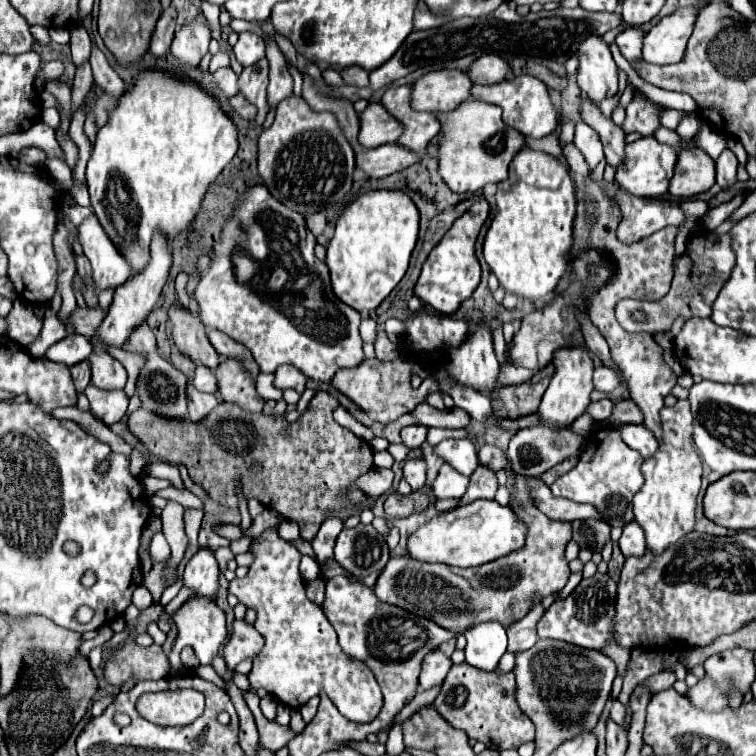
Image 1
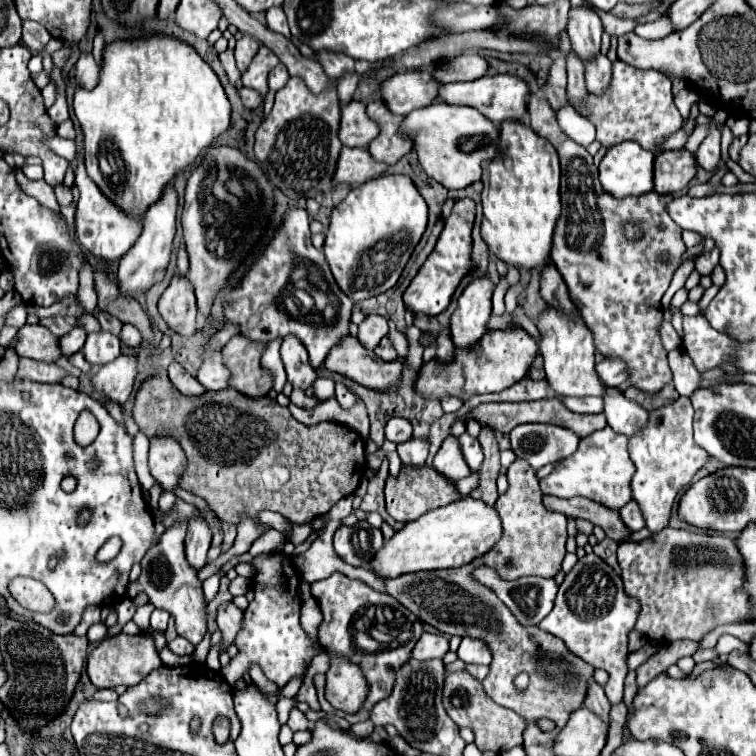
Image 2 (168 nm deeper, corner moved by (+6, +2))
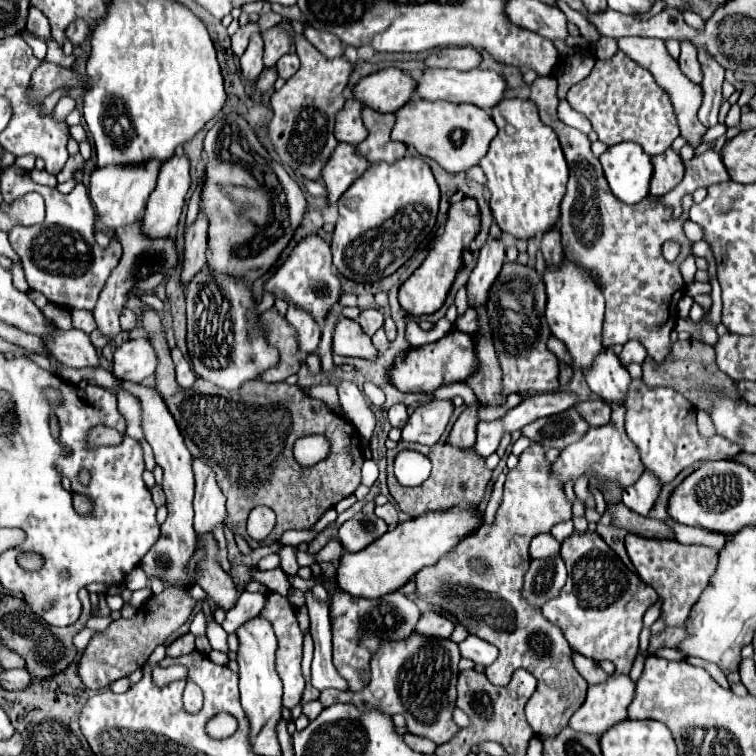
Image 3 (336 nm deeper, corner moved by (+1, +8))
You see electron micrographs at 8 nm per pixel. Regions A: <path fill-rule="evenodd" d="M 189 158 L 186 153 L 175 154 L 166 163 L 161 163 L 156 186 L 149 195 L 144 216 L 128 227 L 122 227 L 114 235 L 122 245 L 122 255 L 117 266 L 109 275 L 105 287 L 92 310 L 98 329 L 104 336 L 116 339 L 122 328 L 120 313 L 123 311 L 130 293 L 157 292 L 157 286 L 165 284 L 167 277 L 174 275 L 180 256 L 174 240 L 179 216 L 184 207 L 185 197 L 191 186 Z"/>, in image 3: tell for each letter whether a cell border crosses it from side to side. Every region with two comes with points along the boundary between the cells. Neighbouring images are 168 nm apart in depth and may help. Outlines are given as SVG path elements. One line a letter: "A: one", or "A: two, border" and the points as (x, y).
A: two, border (142, 219), (142, 230), (146, 234), (153, 238), (173, 237)

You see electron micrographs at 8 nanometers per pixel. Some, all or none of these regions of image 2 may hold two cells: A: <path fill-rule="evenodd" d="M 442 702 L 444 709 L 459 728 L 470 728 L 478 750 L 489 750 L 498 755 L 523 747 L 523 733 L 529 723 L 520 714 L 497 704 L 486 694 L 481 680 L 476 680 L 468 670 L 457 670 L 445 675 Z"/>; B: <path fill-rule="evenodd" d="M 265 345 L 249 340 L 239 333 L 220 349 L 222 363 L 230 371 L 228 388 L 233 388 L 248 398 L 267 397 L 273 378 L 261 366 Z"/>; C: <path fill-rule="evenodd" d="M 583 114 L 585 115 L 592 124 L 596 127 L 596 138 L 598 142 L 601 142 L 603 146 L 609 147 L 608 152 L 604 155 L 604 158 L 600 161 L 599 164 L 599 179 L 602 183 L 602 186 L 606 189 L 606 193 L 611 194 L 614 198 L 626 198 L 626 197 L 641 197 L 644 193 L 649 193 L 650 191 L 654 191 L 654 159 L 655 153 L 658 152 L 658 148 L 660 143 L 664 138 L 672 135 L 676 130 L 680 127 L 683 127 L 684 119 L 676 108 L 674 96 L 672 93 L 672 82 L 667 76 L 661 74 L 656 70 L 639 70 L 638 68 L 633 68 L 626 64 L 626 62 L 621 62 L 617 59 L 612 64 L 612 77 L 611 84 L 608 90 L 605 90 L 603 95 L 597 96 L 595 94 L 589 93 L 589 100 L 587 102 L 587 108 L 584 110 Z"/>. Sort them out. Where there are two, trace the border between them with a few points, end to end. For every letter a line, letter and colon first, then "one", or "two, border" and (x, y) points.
A: one
B: one
C: two, border (609, 147), (619, 141), (629, 139), (655, 152)

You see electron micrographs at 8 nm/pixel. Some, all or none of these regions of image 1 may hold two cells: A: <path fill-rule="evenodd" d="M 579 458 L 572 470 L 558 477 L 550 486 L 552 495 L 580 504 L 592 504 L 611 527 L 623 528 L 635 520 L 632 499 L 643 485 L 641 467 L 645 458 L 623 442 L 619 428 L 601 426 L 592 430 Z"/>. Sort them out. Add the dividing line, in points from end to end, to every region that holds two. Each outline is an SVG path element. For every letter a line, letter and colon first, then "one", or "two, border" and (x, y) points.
A: one

